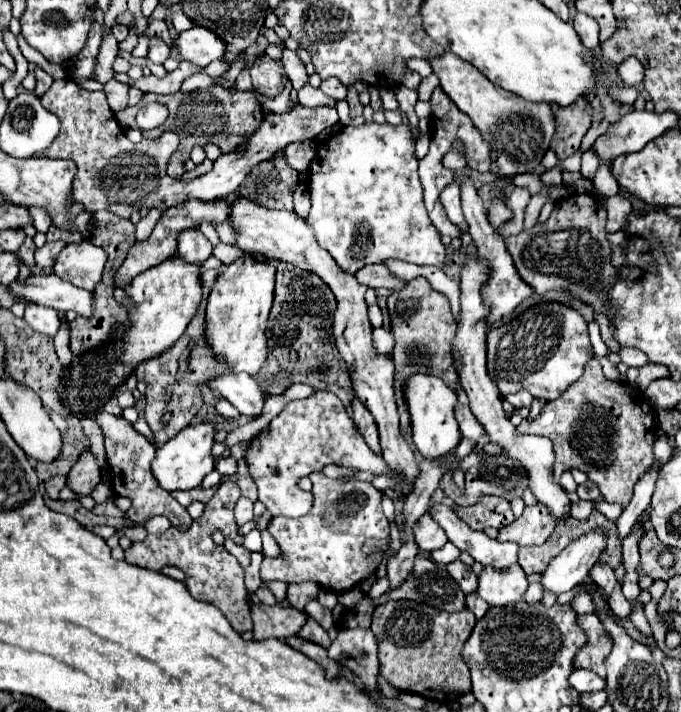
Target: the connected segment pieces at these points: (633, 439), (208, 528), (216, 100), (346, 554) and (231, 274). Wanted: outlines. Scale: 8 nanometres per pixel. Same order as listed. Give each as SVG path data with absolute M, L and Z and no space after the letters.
M596 358L588 362L578 382L556 400L544 404L536 420L522 420L516 430L520 430L520 434L536 434L552 440L556 454L552 470L556 480L568 468L580 468L598 484L606 502L616 502L622 508L628 506L634 484L654 462L652 444L656 440L656 414L652 406L648 406L648 398L628 384L604 378Z
M226 480L220 484L212 500L204 506L204 512L198 520L192 522L188 530L170 528L164 534L148 534L144 542L136 542L126 550L126 562L136 564L140 568L148 570L162 570L164 566L176 566L186 574L186 586L192 598L200 602L214 604L222 610L222 614L228 618L232 628L242 634L246 630L252 630L250 620L250 606L248 606L248 592L244 586L244 570L240 568L238 560L220 544L214 544L212 532L220 530L226 534L226 538L236 538L240 528L234 522L234 506L240 498L240 488Z
M210 86L210 88L200 88L192 92L176 92L170 96L154 96L154 100L160 100L162 104L168 106L170 116L168 120L154 130L144 132L146 138L154 140L162 132L176 132L180 138L178 150L170 156L168 160L168 174L172 178L180 178L184 170L184 162L190 158L190 150L194 146L206 146L206 144L216 144L222 148L222 152L232 152L238 144L248 140L264 120L262 106L256 98L254 92L244 92L244 90L226 90L222 86Z
M312 474L314 482L314 506L302 518L273 517L268 524L268 532L280 544L284 556L265 556L260 566L262 582L282 580L282 582L304 582L314 580L324 590L344 592L358 586L376 566L384 554L362 554L362 544L368 538L386 538L390 534L388 520L382 512L378 492L370 482L360 480L330 480L324 474Z
M244 256L232 264L226 266L224 272L218 274L216 284L208 296L206 306L206 342L216 354L216 358L224 360L228 364L230 372L248 372L250 376L256 376L268 356L268 336L266 336L266 322L272 308L272 294L274 294L274 276L276 268L268 262L258 262L252 256Z

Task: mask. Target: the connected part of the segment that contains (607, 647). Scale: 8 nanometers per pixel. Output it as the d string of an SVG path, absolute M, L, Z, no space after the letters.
M594 614L580 616L578 620L580 620L580 626L584 628L584 632L588 634L588 644L578 652L574 666L592 670L604 678L606 676L604 658L608 658L608 654L612 650L612 636L604 630L600 618L596 618Z

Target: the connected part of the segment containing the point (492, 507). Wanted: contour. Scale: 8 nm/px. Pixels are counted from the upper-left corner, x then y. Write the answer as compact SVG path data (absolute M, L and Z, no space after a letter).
M486 496L480 498L478 504L468 508L454 508L460 520L464 520L472 530L484 530L488 526L502 528L508 526L514 520L514 514L510 510L510 504L504 498Z

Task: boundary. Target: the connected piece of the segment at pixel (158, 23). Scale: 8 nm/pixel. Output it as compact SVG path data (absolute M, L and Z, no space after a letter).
M148 18L148 26L146 26L144 34L146 34L146 36L158 36L158 38L162 38L164 42L168 42L168 44L172 46L172 38L170 38L170 34L168 34L168 26L166 26L164 20Z

